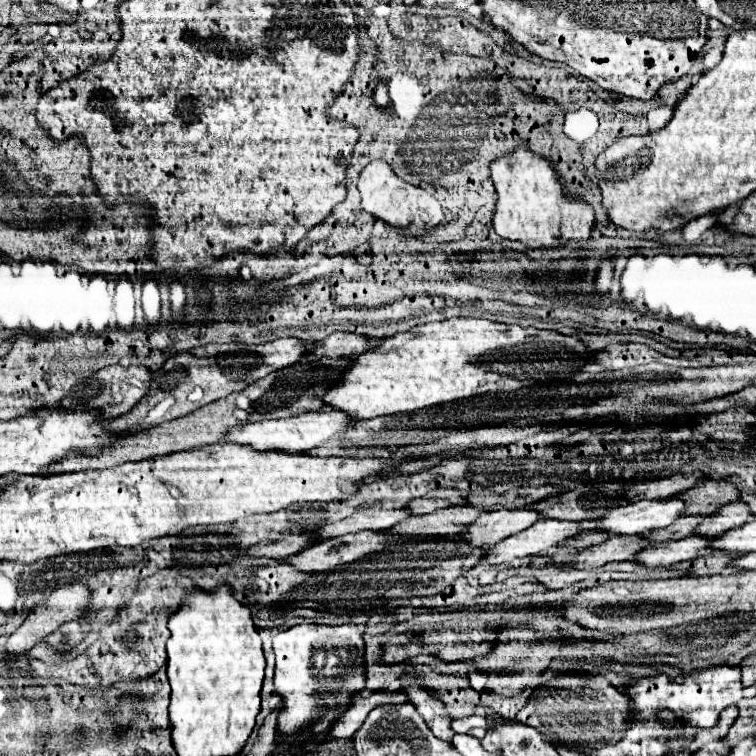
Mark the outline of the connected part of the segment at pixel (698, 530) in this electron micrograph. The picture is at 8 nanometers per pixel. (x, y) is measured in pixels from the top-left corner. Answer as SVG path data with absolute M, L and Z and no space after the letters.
M732 514L732 516L706 516L700 526L694 528L696 536L718 536L734 526L742 526L744 522L750 522L754 516L750 514Z

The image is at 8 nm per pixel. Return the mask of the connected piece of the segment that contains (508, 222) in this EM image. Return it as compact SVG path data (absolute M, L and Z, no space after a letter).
M518 146L512 154L494 160L490 170L490 178L498 192L492 226L500 238L520 240L530 250L562 248L568 240L586 242L590 238L594 228L594 210L584 200L566 196L558 182L558 172L546 158Z

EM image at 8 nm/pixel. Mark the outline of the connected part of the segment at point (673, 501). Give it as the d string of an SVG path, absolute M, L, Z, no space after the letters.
M678 498L640 500L626 506L614 506L606 516L582 520L582 530L600 530L606 534L642 534L656 528L666 528L684 514L684 502Z

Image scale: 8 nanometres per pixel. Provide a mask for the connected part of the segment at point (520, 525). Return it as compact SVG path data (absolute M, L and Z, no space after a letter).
M492 510L480 514L472 524L468 524L462 532L462 540L474 548L490 548L496 542L526 530L538 520L540 514L534 510Z

